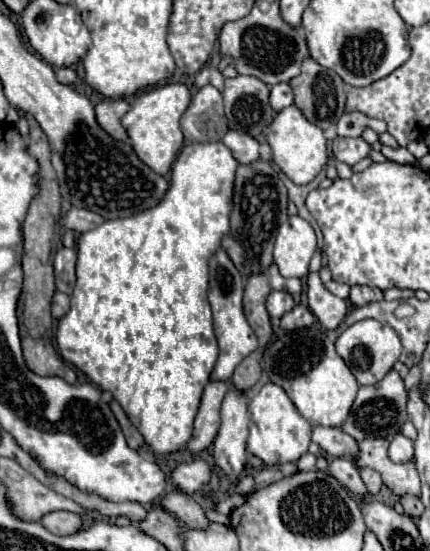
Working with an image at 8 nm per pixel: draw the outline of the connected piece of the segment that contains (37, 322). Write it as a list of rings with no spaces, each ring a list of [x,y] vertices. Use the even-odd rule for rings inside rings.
[[[28,113],[26,115],[30,123],[30,145],[28,151],[38,159],[40,163],[40,193],[30,203],[30,215],[26,215],[24,221],[24,255],[22,255],[22,269],[24,269],[24,289],[20,297],[20,339],[22,339],[22,351],[24,359],[30,371],[44,377],[60,377],[66,383],[76,383],[76,371],[72,365],[62,361],[62,357],[56,353],[52,345],[52,315],[50,315],[50,299],[54,293],[54,275],[52,275],[52,237],[56,223],[60,219],[60,191],[56,181],[56,171],[50,161],[50,143],[46,133],[40,129],[38,121]]]

